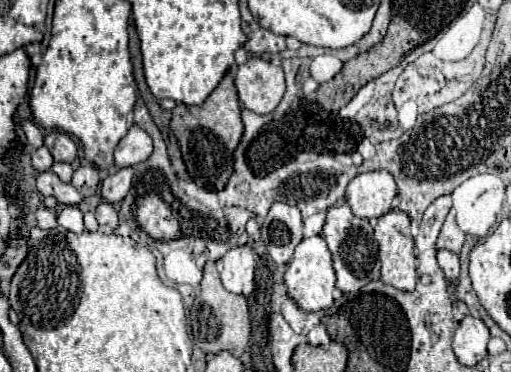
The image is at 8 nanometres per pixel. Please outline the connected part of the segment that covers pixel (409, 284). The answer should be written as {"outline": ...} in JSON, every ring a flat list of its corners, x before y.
{"outline":[[402,211,382,215,376,225,376,241,382,261,382,281,400,291,414,291,416,255,408,215]]}

